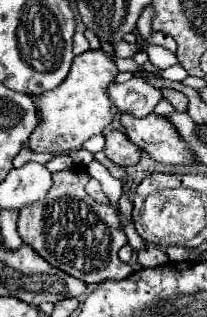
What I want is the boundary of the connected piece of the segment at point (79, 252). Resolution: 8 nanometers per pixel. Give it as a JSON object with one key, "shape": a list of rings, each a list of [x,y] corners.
{"shape":[[[73,166],[69,170],[61,170],[53,174],[53,186],[49,188],[49,194],[41,200],[35,202],[33,206],[25,206],[19,210],[19,220],[17,220],[17,232],[21,240],[33,250],[45,258],[51,266],[67,272],[69,276],[83,280],[87,284],[99,284],[105,280],[123,280],[133,274],[133,268],[125,262],[119,260],[117,252],[123,244],[127,244],[127,236],[123,232],[123,224],[119,220],[119,214],[113,206],[105,206],[99,202],[93,202],[89,194],[85,192],[85,184],[89,180],[89,174],[83,166]]]}

